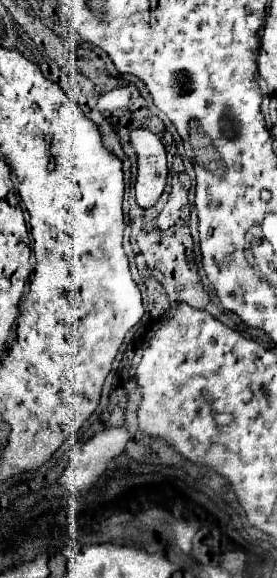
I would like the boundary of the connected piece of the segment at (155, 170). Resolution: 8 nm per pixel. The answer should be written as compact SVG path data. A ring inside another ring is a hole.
M133 129L129 135L131 145L137 153L137 203L147 209L157 203L167 181L167 155L159 135L147 129Z

